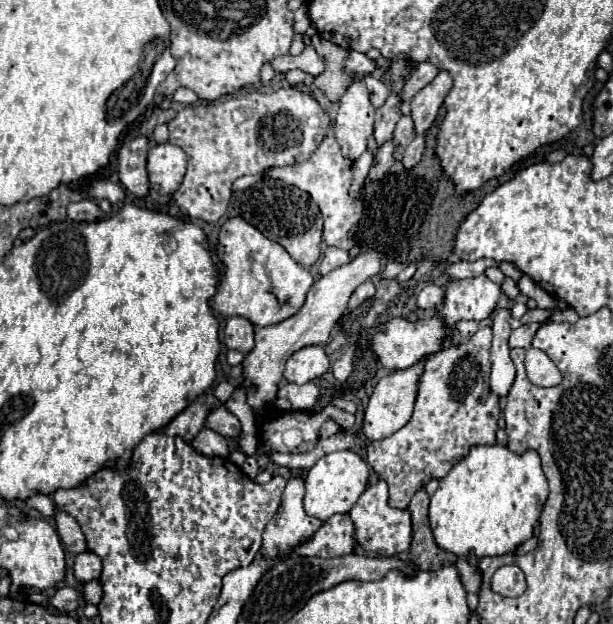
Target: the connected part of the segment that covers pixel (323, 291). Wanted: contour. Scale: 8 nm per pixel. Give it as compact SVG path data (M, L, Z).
M364 252L360 254L356 260L328 272L326 276L322 276L320 280L316 280L312 284L312 288L306 294L304 306L292 316L286 318L284 322L278 322L276 326L264 326L264 328L256 328L256 346L252 348L252 352L244 358L244 378L252 380L256 384L256 392L248 390L248 404L252 408L268 408L272 406L272 402L276 400L276 392L278 386L282 382L282 372L284 372L284 364L286 360L300 348L308 346L308 344L320 344L324 346L330 338L330 330L332 326L340 320L340 316L346 312L348 306L348 298L350 294L368 278L380 274L382 270L382 254L378 252Z

